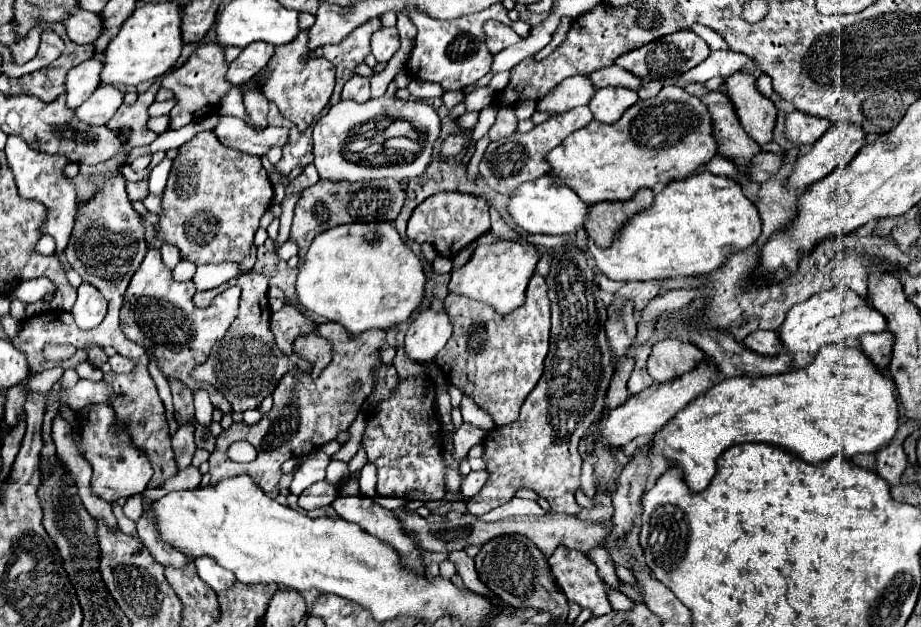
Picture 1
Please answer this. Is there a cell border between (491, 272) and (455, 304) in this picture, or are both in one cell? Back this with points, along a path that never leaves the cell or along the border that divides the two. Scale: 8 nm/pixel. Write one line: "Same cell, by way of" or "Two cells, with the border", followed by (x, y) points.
Two cells, with the border (450, 292), (482, 301), (494, 307), (495, 311), (499, 312), (499, 315), (508, 315), (524, 303), (527, 285), (536, 272)

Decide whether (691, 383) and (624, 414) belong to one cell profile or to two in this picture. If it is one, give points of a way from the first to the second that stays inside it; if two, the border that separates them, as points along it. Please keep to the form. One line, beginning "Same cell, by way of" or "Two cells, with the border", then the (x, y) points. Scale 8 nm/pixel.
Same cell, by way of (659, 399)

